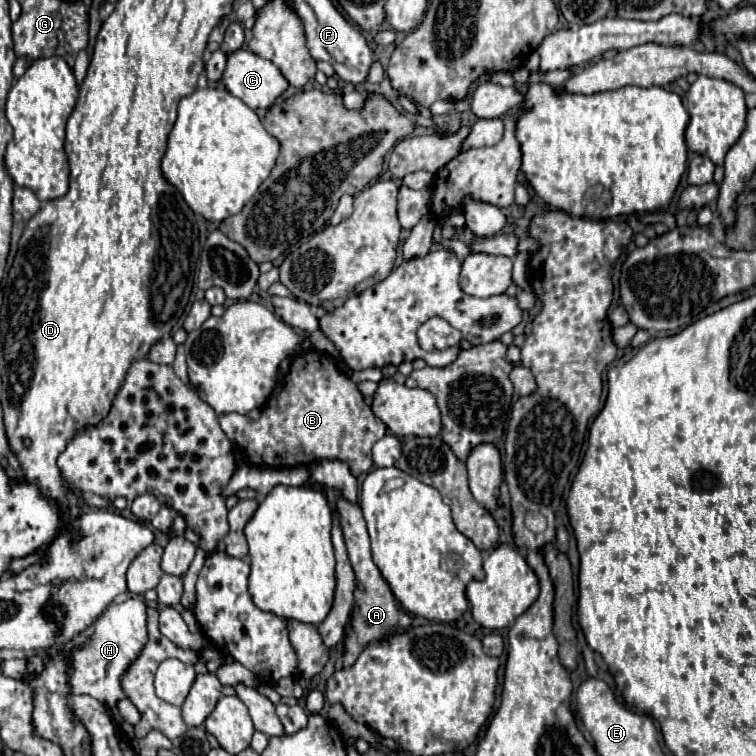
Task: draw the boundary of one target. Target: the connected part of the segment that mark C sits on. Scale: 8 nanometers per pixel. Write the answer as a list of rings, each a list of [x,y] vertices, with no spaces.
[[[237,49],[227,57],[227,69],[221,81],[225,83],[231,95],[239,97],[251,109],[269,109],[289,85],[285,77],[281,75],[281,71],[271,61],[255,55],[253,51],[245,51],[245,49]]]

